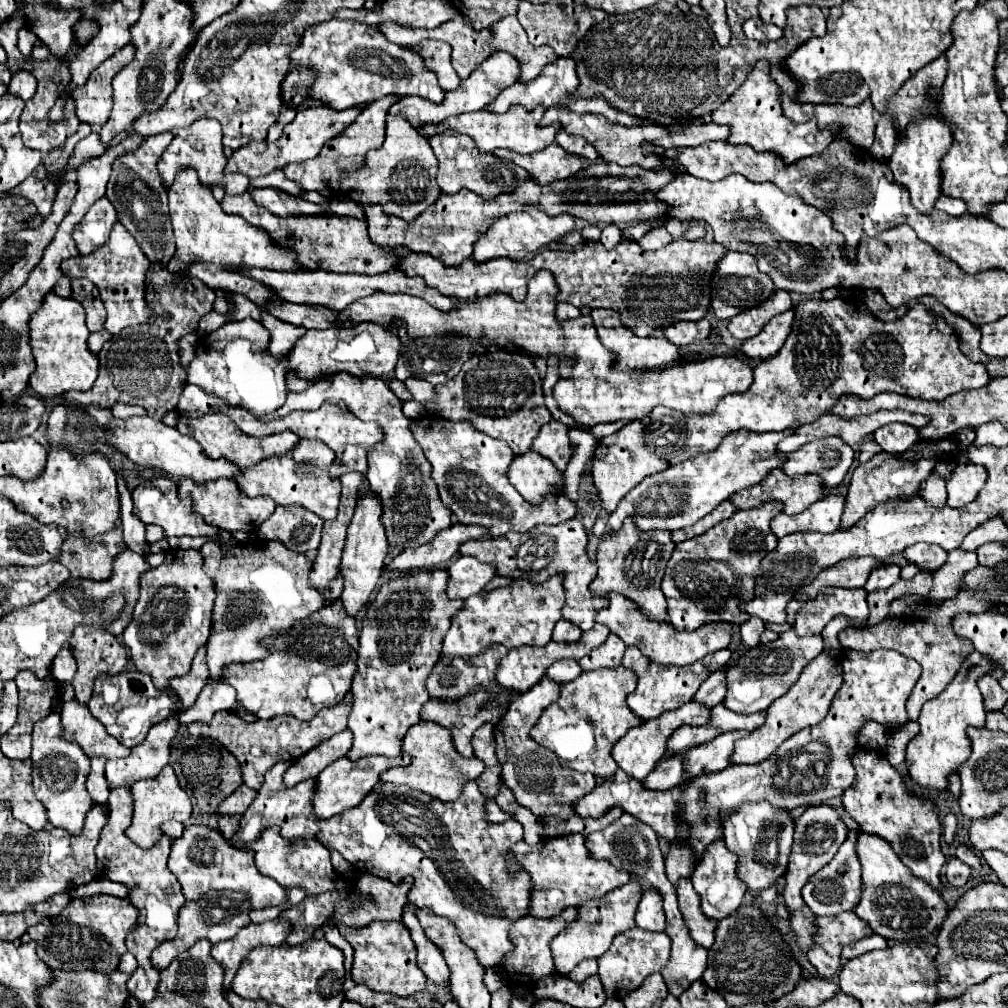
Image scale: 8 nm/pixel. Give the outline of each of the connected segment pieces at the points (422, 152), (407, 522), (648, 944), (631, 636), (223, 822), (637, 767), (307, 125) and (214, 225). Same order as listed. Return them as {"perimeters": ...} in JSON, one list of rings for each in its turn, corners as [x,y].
{"perimeters":[[[[388,115],[384,145],[376,151],[368,151],[368,155],[364,157],[364,167],[356,171],[344,171],[344,175],[340,175],[340,191],[360,205],[378,203],[386,213],[396,215],[404,221],[412,221],[440,195],[436,169],[438,159],[434,157],[428,139],[408,121],[400,119],[398,115]]],[[[334,373],[326,379],[320,379],[312,383],[306,391],[300,393],[288,393],[288,399],[284,407],[276,411],[278,417],[284,417],[292,411],[310,411],[316,407],[322,407],[324,403],[338,403],[344,401],[346,407],[358,415],[358,419],[376,421],[382,431],[384,439],[376,443],[368,451],[368,473],[366,479],[370,481],[372,489],[378,493],[384,515],[382,523],[386,527],[386,537],[392,547],[418,547],[428,543],[440,529],[446,529],[452,523],[452,511],[440,503],[436,483],[432,483],[430,477],[430,463],[422,453],[422,447],[416,443],[408,423],[410,419],[402,413],[400,399],[388,389],[386,381],[376,379],[372,375],[354,377],[350,373]]],[[[634,927],[614,937],[610,949],[598,959],[598,975],[602,979],[608,997],[624,999],[624,995],[638,989],[648,975],[660,971],[668,963],[668,959],[670,959],[670,939],[666,933],[650,933],[640,927]]],[[[610,593],[608,599],[610,599],[610,605],[608,605],[608,609],[604,609],[596,615],[596,623],[606,625],[626,645],[640,647],[640,651],[644,651],[644,655],[648,659],[652,659],[654,663],[660,663],[660,665],[690,665],[690,663],[696,663],[698,659],[702,659],[704,655],[710,655],[710,653],[716,653],[720,649],[730,647],[732,623],[724,623],[724,621],[722,623],[706,623],[704,627],[700,627],[692,633],[684,633],[684,631],[676,631],[668,621],[656,623],[654,619],[644,617],[640,613],[640,609],[632,601],[628,601],[624,595]]],[[[220,813],[220,819],[218,819],[218,827],[224,835],[224,839],[232,839],[232,835],[236,833],[236,827],[240,827],[240,819],[242,815],[226,815],[226,813]]],[[[690,701],[690,703],[682,705],[682,707],[678,707],[676,711],[666,711],[664,715],[660,715],[660,717],[656,717],[656,719],[648,719],[648,721],[644,721],[642,725],[632,727],[632,729],[616,743],[616,747],[614,747],[614,751],[612,751],[612,757],[614,757],[614,761],[618,763],[618,767],[620,767],[626,775],[630,775],[630,777],[642,781],[642,779],[648,775],[648,771],[652,771],[652,769],[656,767],[656,763],[664,757],[668,737],[670,737],[678,727],[682,727],[682,725],[704,725],[704,723],[708,723],[708,719],[710,719],[710,707],[708,707],[708,705],[702,705],[702,703]]],[[[308,107],[308,109],[300,109],[296,113],[296,117],[284,127],[284,133],[278,141],[274,143],[248,143],[240,149],[236,149],[232,153],[232,157],[228,159],[226,165],[226,173],[244,173],[248,177],[260,177],[260,175],[268,175],[274,169],[282,169],[288,163],[296,163],[296,161],[306,161],[306,159],[314,159],[322,145],[326,141],[330,141],[332,137],[340,135],[360,113],[360,107],[354,109],[346,109],[346,111],[334,111],[328,107]]],[[[190,167],[176,175],[172,187],[168,187],[170,199],[170,221],[176,237],[176,253],[168,263],[170,273],[186,273],[190,277],[198,277],[210,289],[230,291],[248,295],[256,305],[264,305],[272,291],[262,283],[246,277],[244,273],[230,271],[230,265],[238,267],[260,267],[260,269],[282,269],[282,271],[298,271],[300,265],[296,263],[296,255],[290,249],[278,247],[266,231],[252,227],[242,217],[226,215],[220,209],[220,203],[214,199],[212,189],[200,183],[196,171]]]]}

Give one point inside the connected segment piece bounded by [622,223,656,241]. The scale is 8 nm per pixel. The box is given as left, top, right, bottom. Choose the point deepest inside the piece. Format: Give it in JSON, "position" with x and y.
{"position":[634,232]}

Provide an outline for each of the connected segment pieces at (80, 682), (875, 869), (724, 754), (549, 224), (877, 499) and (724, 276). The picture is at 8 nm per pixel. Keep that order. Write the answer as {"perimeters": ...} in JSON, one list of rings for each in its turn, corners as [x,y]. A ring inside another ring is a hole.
{"perimeters":[[[[98,625],[77,626],[72,639],[70,639],[70,651],[72,651],[72,655],[78,663],[78,671],[76,671],[76,677],[72,681],[72,685],[76,689],[76,701],[78,703],[88,703],[88,699],[92,695],[92,683],[94,683],[96,675],[116,675],[116,673],[124,671],[124,667],[128,663],[126,647],[122,647],[120,641],[114,635],[108,635],[108,631]]],[[[860,833],[856,851],[862,863],[864,891],[860,905],[854,911],[860,919],[868,921],[874,933],[892,941],[920,941],[932,931],[940,929],[942,921],[948,915],[946,901],[934,887],[914,877],[912,871],[904,867],[904,863],[894,855],[892,847],[884,839]]],[[[730,731],[712,739],[710,743],[684,751],[684,767],[686,767],[684,783],[692,783],[696,775],[708,775],[726,769],[730,765],[730,757],[734,751],[732,743],[746,735],[748,731]]],[[[530,209],[514,211],[514,213],[508,213],[500,219],[496,219],[496,223],[492,223],[492,227],[488,227],[488,231],[476,241],[476,247],[472,251],[472,259],[476,263],[484,263],[484,261],[498,259],[498,257],[522,261],[522,259],[528,259],[530,255],[534,255],[536,249],[542,249],[544,245],[562,239],[572,229],[574,229],[574,217],[572,215],[548,217],[540,209],[534,209],[534,213]]],[[[878,453],[870,461],[858,465],[852,473],[850,489],[846,495],[846,507],[842,513],[842,529],[852,527],[856,523],[856,519],[866,515],[868,509],[872,509],[878,503],[892,501],[892,499],[906,499],[908,495],[916,493],[916,489],[922,485],[922,481],[926,481],[926,477],[930,475],[934,465],[936,465],[934,457],[930,457],[930,459],[920,457],[918,461],[912,463],[912,461],[900,459],[898,455],[890,455],[890,453]]],[[[728,251],[726,257],[717,264],[716,275],[712,281],[712,311],[718,319],[732,319],[740,311],[758,307],[758,303],[764,303],[774,291],[774,283],[756,267],[756,257],[750,253],[740,251]],[[748,277],[754,277],[758,281],[748,281]]]]}

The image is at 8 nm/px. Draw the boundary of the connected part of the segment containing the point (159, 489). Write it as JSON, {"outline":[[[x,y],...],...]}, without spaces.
{"outline":[[[156,477],[156,479],[148,479],[144,483],[140,483],[134,491],[132,491],[132,499],[134,499],[134,513],[142,523],[154,523],[160,525],[166,533],[166,537],[198,537],[198,535],[206,535],[210,541],[218,541],[224,549],[232,549],[236,547],[234,541],[220,541],[216,537],[218,529],[206,525],[200,515],[196,515],[192,511],[192,505],[188,503],[188,499],[180,499],[178,497],[178,487],[172,479],[168,477]]]}

